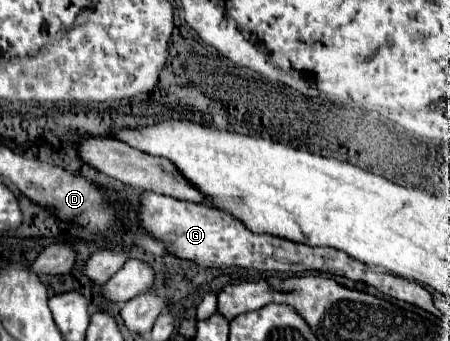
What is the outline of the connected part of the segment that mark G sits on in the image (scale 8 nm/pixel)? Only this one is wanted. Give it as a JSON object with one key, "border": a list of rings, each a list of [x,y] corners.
{"border":[[[140,192],[140,206],[138,206],[136,222],[146,234],[150,234],[154,240],[164,244],[164,248],[170,254],[174,254],[174,256],[178,256],[182,260],[190,260],[190,262],[194,262],[194,264],[198,264],[202,268],[230,268],[230,266],[248,268],[248,264],[250,264],[254,270],[260,270],[260,272],[310,272],[310,270],[330,272],[334,276],[344,276],[344,278],[350,278],[354,282],[364,282],[368,286],[374,286],[376,290],[380,290],[382,294],[386,294],[390,298],[396,298],[396,300],[414,304],[414,306],[418,306],[418,308],[422,308],[426,312],[432,312],[432,296],[430,296],[430,292],[424,290],[416,282],[398,278],[394,274],[372,272],[366,264],[346,256],[344,252],[338,252],[336,248],[310,248],[310,246],[296,244],[296,242],[290,242],[290,240],[284,240],[284,238],[278,238],[278,236],[270,236],[270,234],[252,234],[242,222],[238,222],[230,214],[216,212],[214,208],[204,206],[204,204],[182,202],[182,200],[176,200],[176,198],[170,198],[170,196],[160,196],[160,194],[154,194],[154,192]]]}

